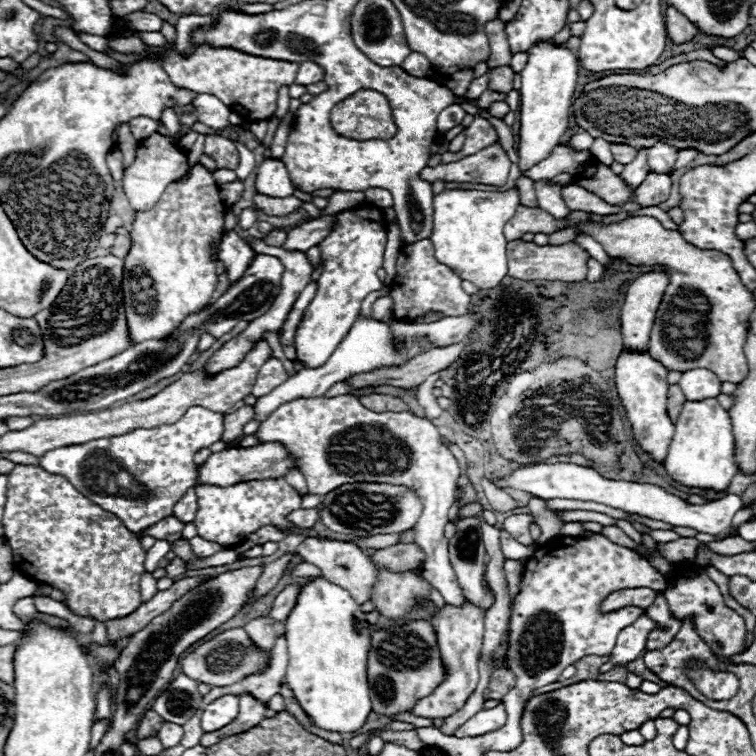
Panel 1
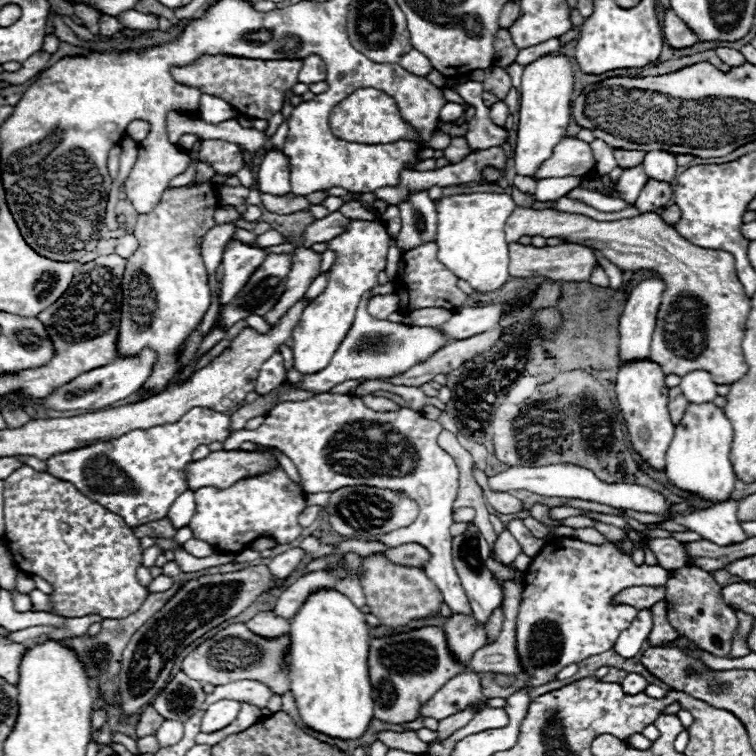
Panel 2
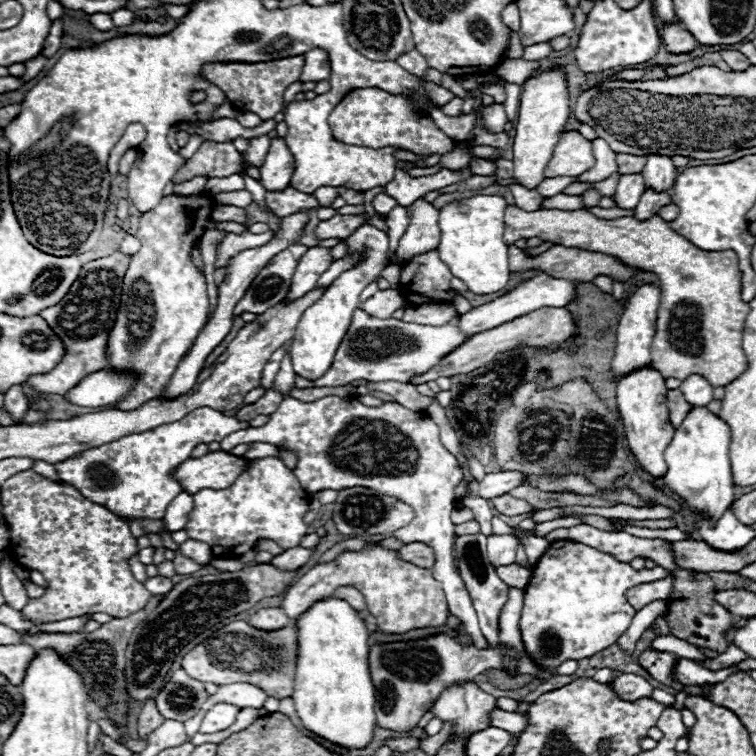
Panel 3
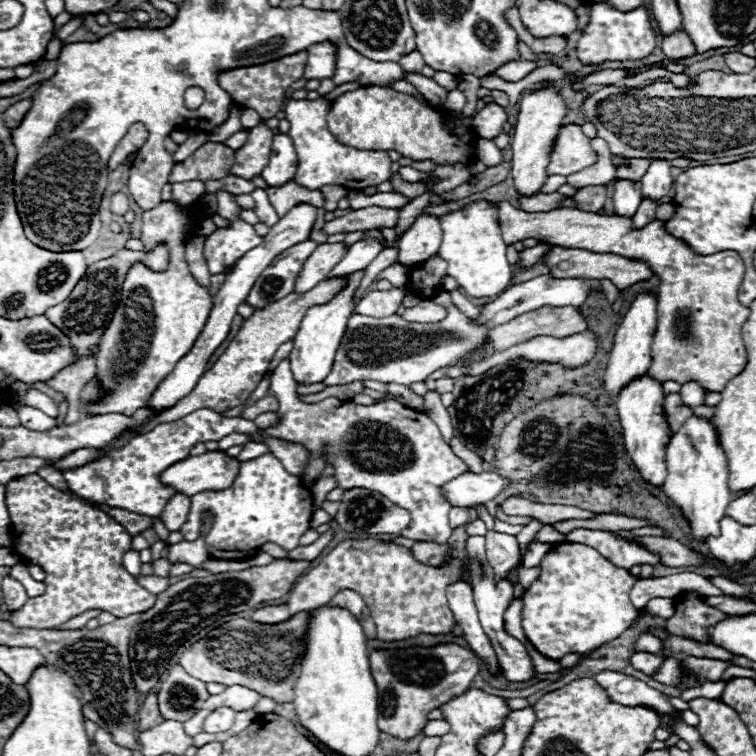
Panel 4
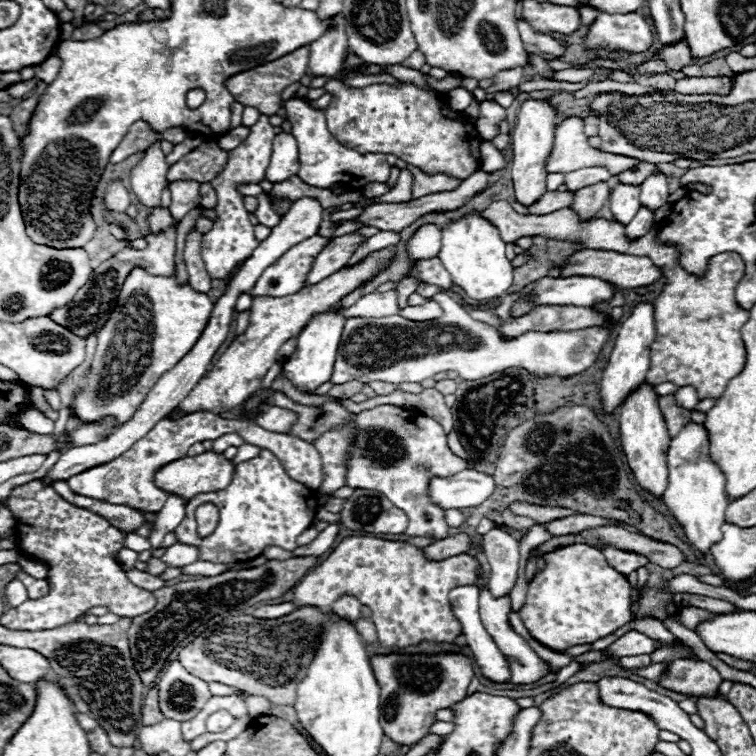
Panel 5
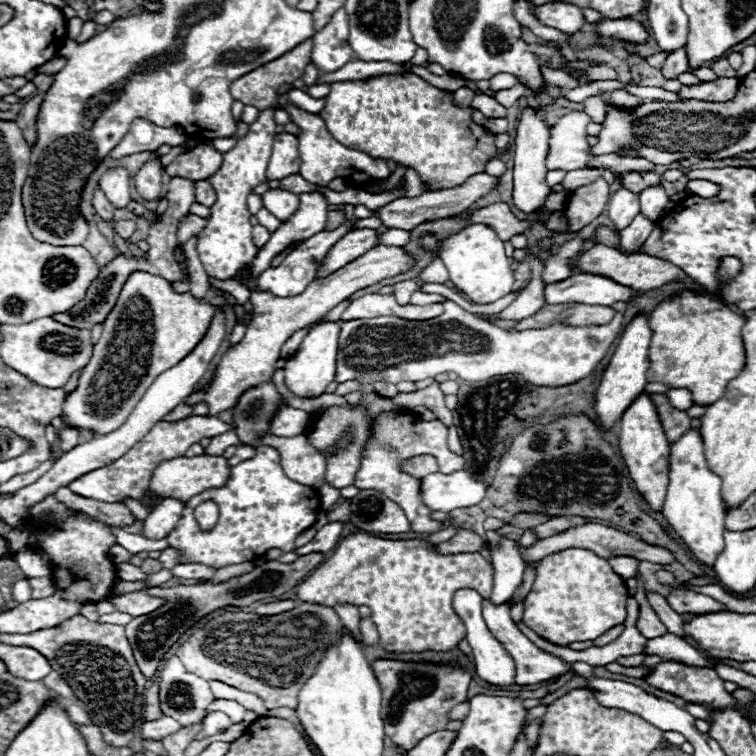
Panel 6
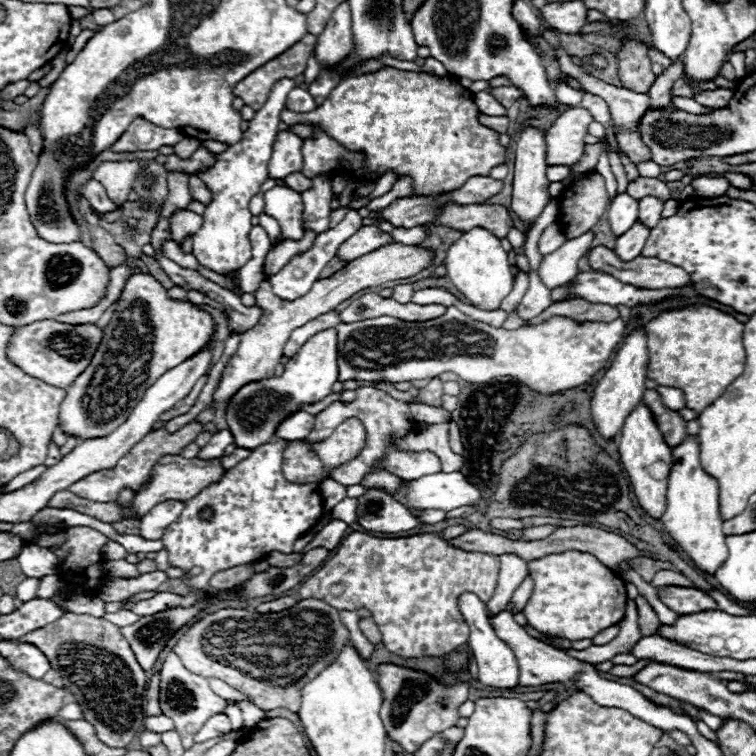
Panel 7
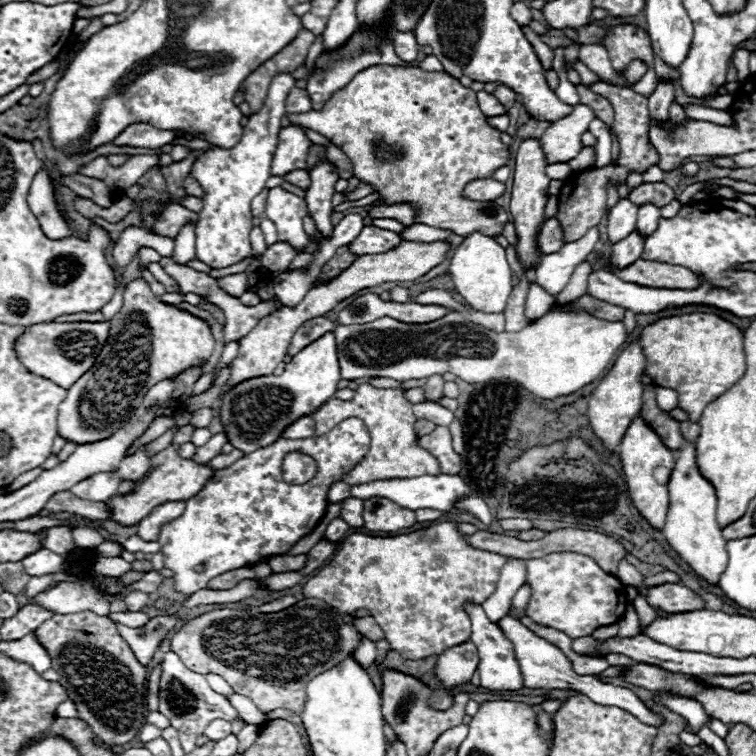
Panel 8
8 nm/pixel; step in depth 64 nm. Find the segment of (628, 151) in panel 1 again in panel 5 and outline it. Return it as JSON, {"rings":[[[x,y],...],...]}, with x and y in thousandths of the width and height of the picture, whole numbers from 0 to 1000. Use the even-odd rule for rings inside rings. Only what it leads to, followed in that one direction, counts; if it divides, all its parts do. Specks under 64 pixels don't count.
{"rings":[[[847,214],[847,217],[841,217],[839,222],[820,228],[820,230],[817,230],[817,238],[820,238],[823,243],[849,243],[862,225],[865,225],[862,217]]]}

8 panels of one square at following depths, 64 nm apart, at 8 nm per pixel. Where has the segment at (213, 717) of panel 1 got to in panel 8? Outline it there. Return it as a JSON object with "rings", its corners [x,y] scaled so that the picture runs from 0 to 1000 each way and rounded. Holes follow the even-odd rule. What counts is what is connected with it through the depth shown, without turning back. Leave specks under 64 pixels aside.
{"rings":[[[291,950],[280,952],[269,970],[279,979],[294,979],[304,971],[304,955]]]}

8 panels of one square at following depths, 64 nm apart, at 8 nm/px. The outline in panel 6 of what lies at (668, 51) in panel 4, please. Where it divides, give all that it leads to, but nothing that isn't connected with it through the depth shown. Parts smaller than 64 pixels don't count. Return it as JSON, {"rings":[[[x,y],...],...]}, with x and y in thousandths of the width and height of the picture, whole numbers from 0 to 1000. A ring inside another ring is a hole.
{"rings":[[[902,63],[902,66],[892,66],[892,69],[886,69],[881,74],[876,98],[881,103],[894,103],[897,98],[910,95],[910,93],[913,93],[913,87],[910,87],[910,71],[907,71],[907,63]]]}

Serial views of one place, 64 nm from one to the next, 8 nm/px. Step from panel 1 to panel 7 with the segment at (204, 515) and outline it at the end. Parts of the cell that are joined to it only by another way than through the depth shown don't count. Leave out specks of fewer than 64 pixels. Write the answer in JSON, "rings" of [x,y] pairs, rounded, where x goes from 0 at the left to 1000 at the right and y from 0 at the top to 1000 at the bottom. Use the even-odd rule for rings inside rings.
{"rings":[[[362,582],[341,590],[325,608],[299,622],[288,640],[275,643],[262,656],[246,664],[238,685],[214,709],[217,725],[225,733],[225,746],[254,751],[272,746],[272,757],[259,765],[243,765],[257,780],[275,778],[275,767],[288,754],[347,741],[360,728],[384,733],[392,712],[405,706],[426,683],[423,640],[386,640],[373,627],[373,595],[378,585]],[[270,669],[283,672],[278,690],[265,688],[262,677]]]}

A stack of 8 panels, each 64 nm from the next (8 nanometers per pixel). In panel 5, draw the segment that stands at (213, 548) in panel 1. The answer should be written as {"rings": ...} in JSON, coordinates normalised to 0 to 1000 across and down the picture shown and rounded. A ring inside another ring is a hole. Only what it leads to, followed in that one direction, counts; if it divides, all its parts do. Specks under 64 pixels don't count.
{"rings":[[[230,720],[222,722],[214,741],[222,749],[249,749],[265,741],[265,728],[259,722],[249,722],[249,720]]]}

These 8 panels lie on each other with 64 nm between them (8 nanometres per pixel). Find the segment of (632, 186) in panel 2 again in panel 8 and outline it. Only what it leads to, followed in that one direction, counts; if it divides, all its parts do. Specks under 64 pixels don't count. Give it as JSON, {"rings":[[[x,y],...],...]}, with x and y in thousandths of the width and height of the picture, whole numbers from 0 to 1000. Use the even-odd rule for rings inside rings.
{"rings":[[[820,262],[812,275],[804,280],[804,315],[807,320],[817,320],[828,315],[841,302],[841,280],[844,272],[839,272],[831,262]]]}

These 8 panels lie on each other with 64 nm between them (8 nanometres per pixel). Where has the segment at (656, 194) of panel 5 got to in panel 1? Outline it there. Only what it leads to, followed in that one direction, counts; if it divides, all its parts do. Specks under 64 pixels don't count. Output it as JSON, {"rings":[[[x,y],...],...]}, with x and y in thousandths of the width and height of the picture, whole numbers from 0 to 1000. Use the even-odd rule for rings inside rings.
{"rings":[[[870,188],[870,193],[862,193],[857,198],[857,222],[860,225],[886,230],[886,222],[892,220],[892,214],[894,214],[894,198],[884,188]]]}

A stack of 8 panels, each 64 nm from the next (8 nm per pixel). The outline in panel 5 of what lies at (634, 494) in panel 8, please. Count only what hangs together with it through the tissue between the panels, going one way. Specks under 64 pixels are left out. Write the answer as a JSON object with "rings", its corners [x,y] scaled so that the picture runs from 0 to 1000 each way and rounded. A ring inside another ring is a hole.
{"rings":[[[852,505],[847,513],[836,516],[836,521],[817,540],[817,558],[820,558],[823,595],[831,606],[831,616],[836,619],[844,640],[857,651],[862,651],[865,656],[876,656],[884,640],[881,595],[886,587],[886,574],[870,537],[870,521],[865,519],[862,508]]]}

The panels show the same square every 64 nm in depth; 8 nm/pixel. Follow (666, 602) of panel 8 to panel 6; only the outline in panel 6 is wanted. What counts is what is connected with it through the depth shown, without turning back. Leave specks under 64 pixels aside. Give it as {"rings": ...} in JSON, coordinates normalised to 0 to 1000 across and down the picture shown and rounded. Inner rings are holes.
{"rings":[[[902,778],[892,780],[881,794],[884,794],[886,804],[894,807],[897,812],[905,812],[905,810],[934,812],[934,810],[955,810],[955,807],[960,807],[960,802],[947,796],[944,791],[931,788],[931,786],[921,786],[921,783],[913,783],[913,780],[902,780]]]}

